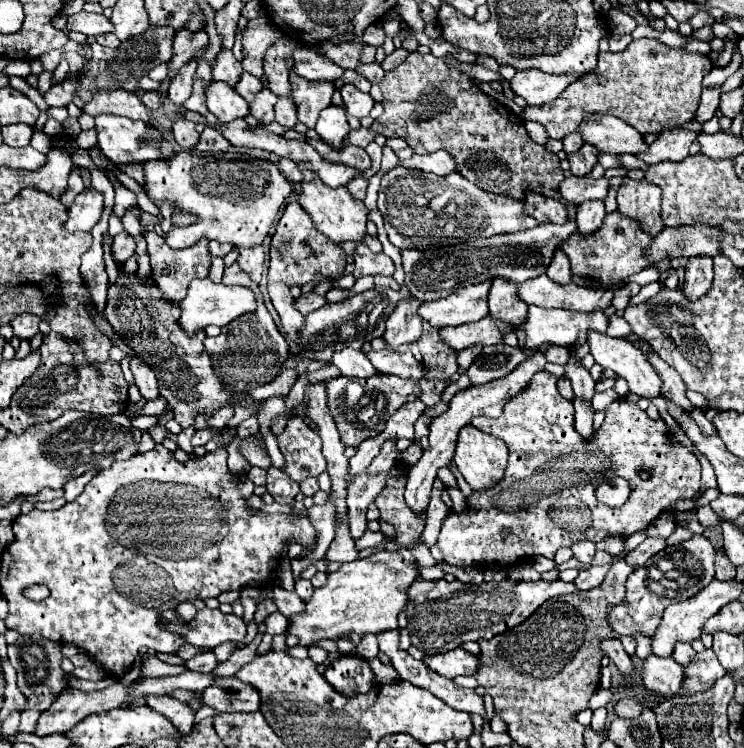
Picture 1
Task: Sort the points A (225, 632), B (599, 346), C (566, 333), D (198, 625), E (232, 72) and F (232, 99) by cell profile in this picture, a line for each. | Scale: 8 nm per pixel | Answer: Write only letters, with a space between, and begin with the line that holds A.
A D
B
C
E
F

